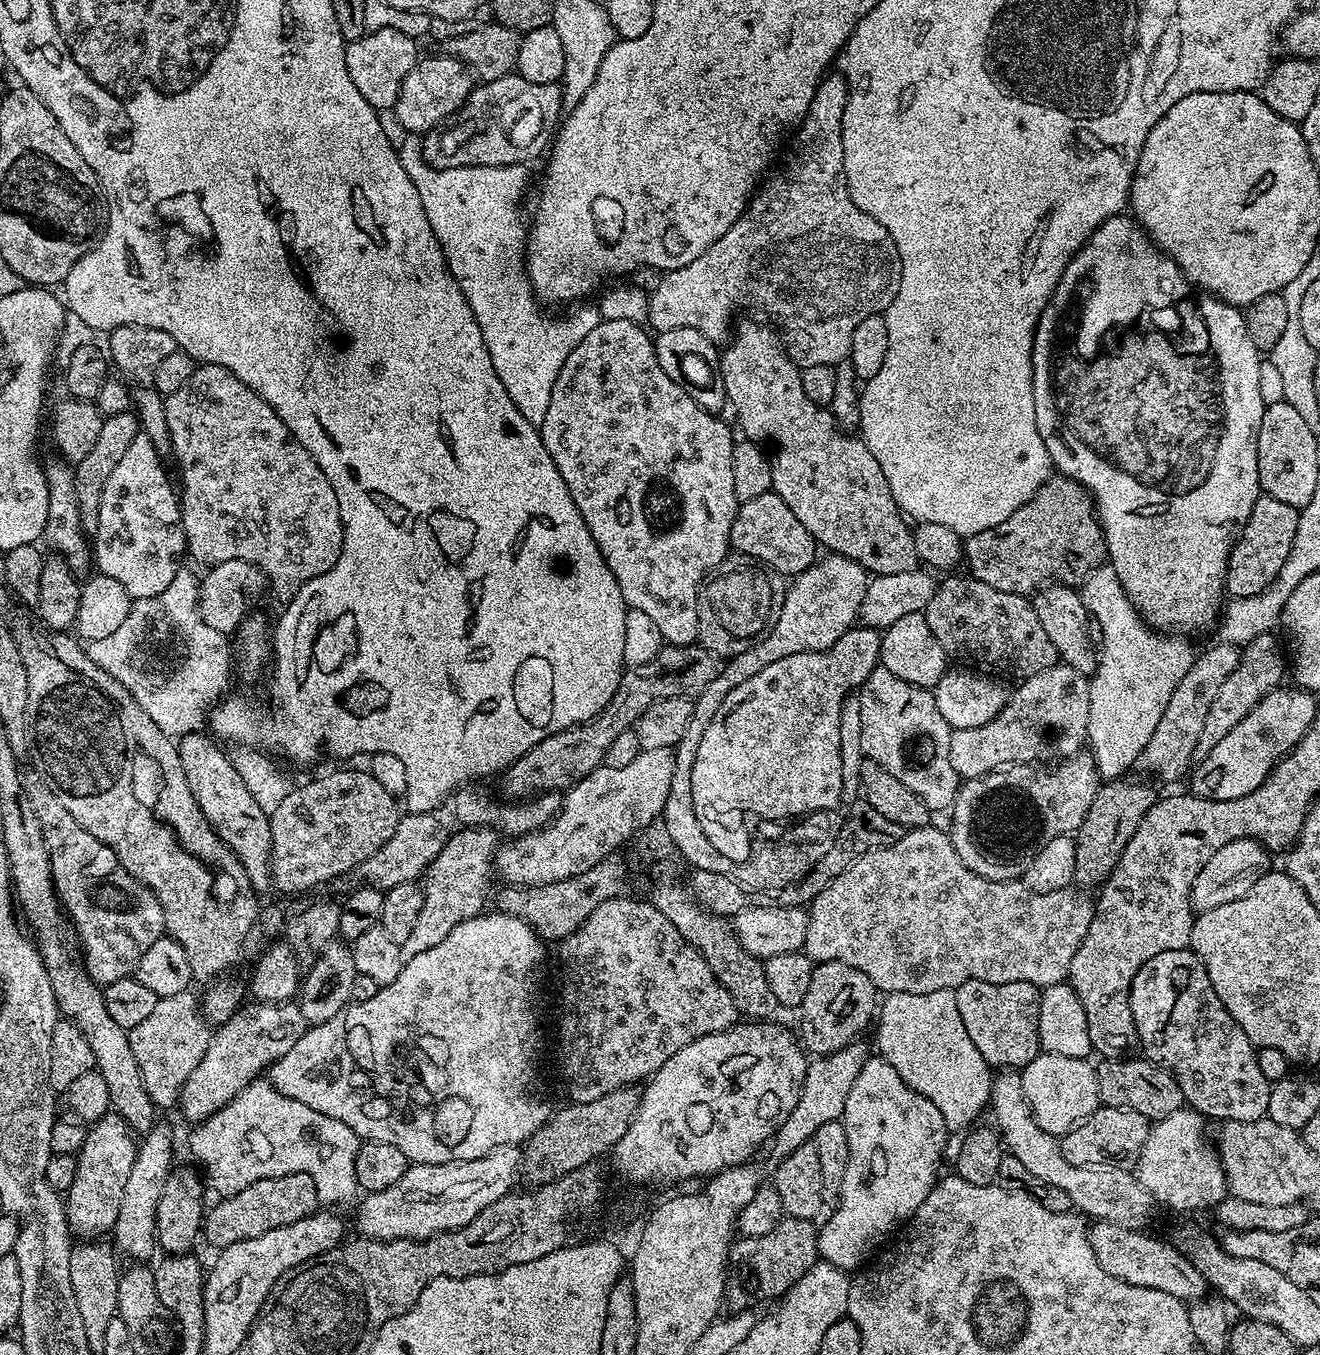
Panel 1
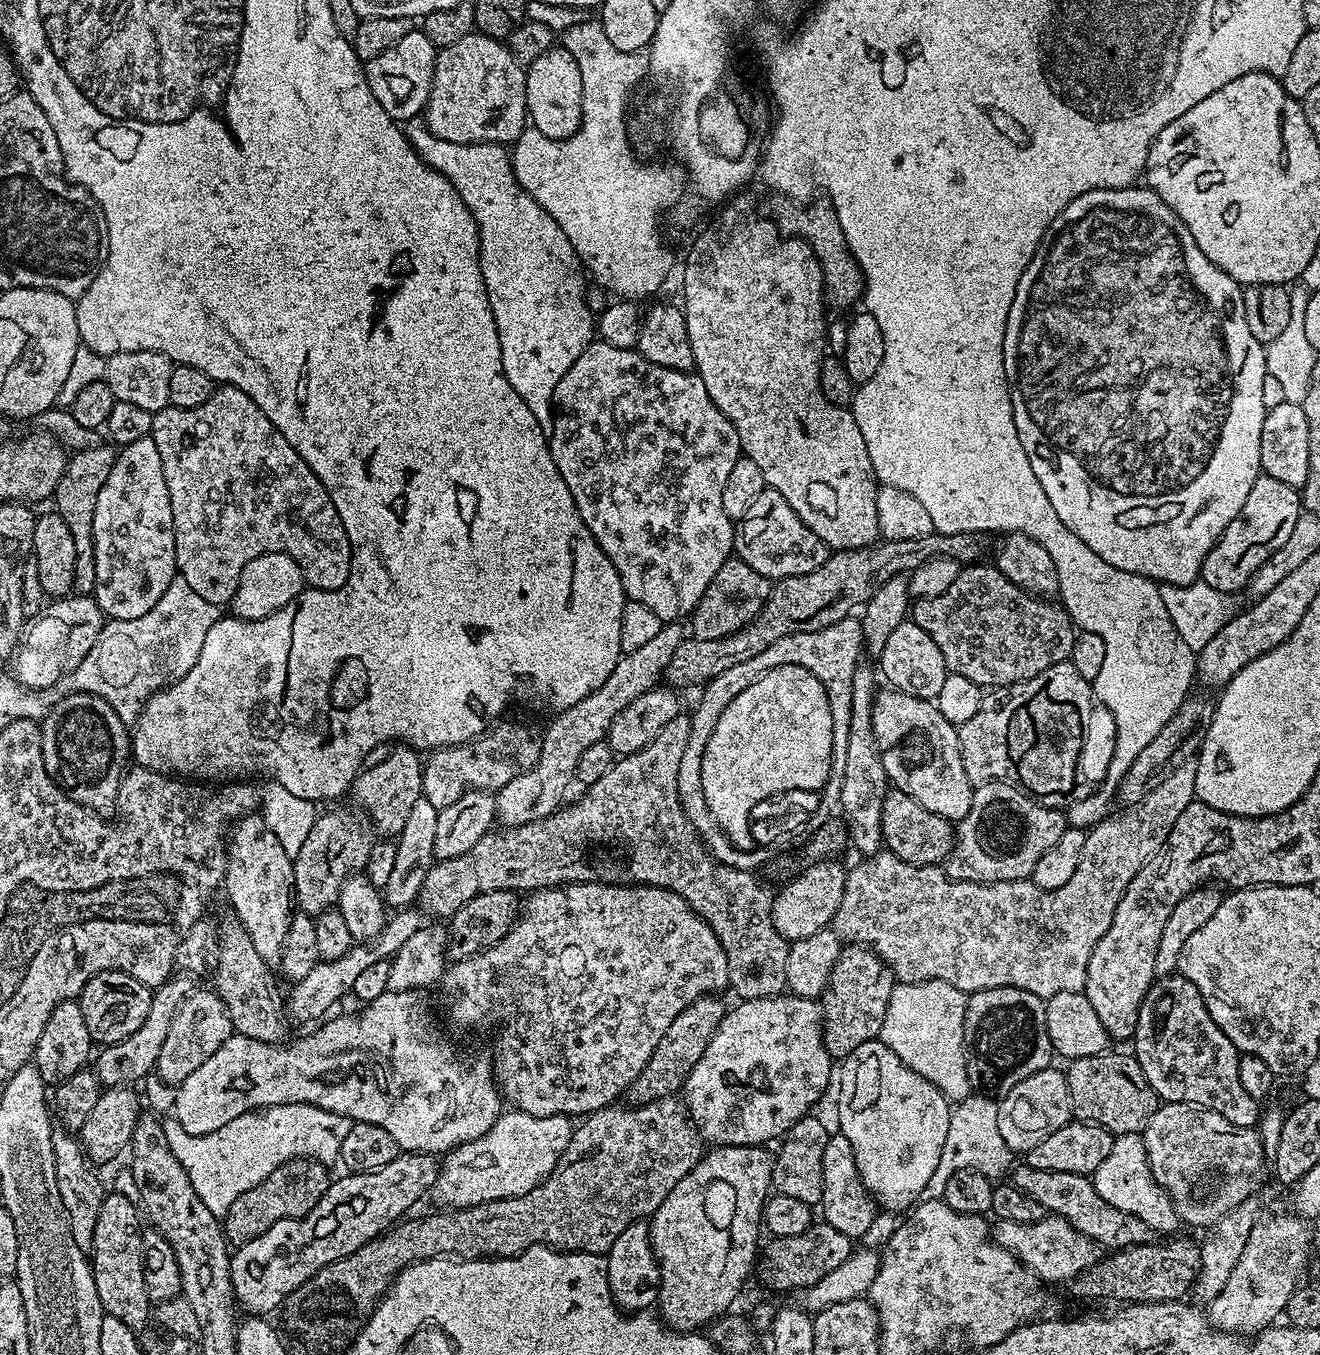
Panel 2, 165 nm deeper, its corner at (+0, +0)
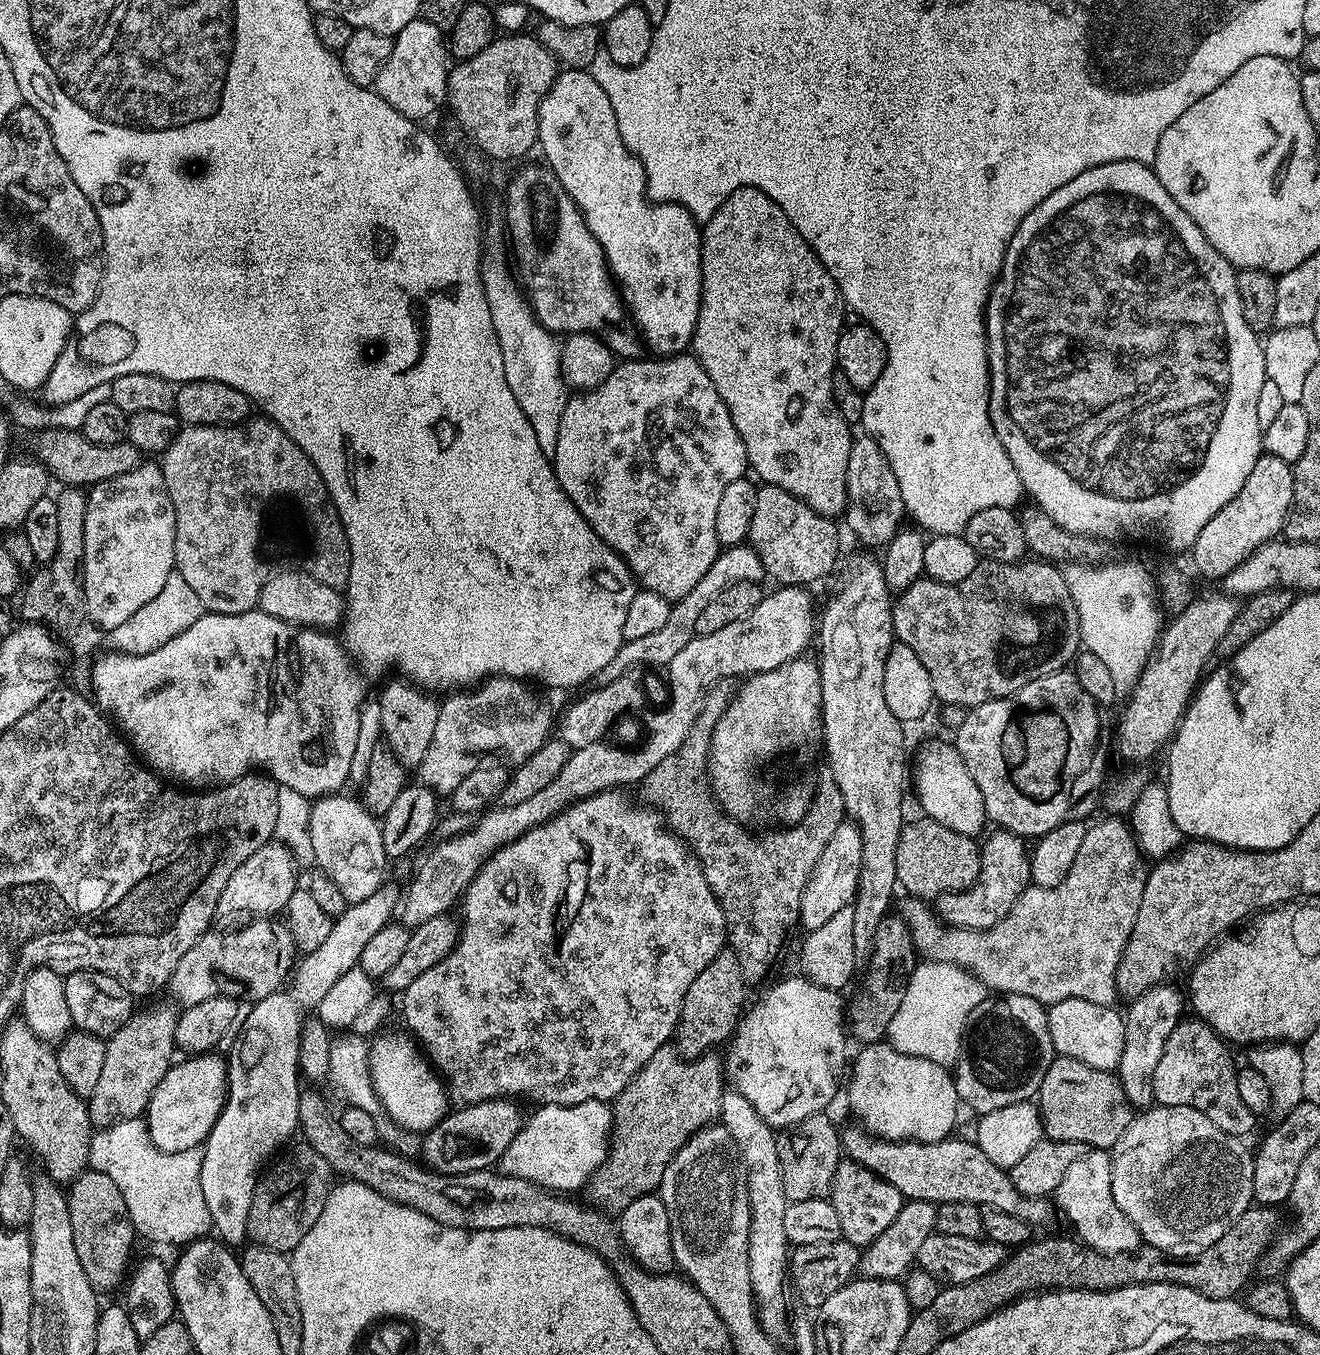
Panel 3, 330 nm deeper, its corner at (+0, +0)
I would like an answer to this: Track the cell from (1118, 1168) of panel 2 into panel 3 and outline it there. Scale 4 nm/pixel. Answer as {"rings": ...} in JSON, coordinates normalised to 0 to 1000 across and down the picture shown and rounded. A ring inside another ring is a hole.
{"rings":[[[823,849],[808,863],[805,872],[798,880],[799,888],[812,903],[814,911],[819,918],[835,925],[850,925],[864,920],[864,908],[847,893],[842,880],[842,855],[836,849]]]}

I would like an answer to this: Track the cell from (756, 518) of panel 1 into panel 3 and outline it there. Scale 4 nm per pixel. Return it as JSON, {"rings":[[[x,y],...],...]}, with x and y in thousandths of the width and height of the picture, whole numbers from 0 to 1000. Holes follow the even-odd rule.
{"rings":[[[577,356],[573,361],[573,367],[571,368],[571,383],[568,385],[568,391],[567,392],[566,401],[574,409],[574,412],[577,412],[577,418],[580,423],[583,426],[586,425],[591,432],[615,432],[617,428],[621,428],[623,425],[627,425],[633,419],[633,413],[636,410],[636,393],[633,390],[634,385],[629,381],[623,381],[620,379],[614,373],[611,373],[611,370],[608,370],[605,368],[602,368],[602,365],[598,365],[595,362],[592,362],[586,357]]]}

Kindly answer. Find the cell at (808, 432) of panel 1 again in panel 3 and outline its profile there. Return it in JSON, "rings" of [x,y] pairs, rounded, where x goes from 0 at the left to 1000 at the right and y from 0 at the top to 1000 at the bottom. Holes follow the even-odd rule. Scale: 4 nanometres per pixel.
{"rings":[[[573,139],[556,140],[556,143],[553,143],[553,146],[547,149],[547,152],[544,152],[542,157],[533,166],[530,173],[530,187],[532,187],[532,217],[523,260],[530,266],[532,273],[538,276],[538,282],[541,282],[541,288],[544,288],[547,297],[550,297],[550,303],[553,303],[556,317],[559,317],[559,323],[562,323],[562,329],[565,329],[567,346],[570,349],[573,348],[573,355],[586,357],[602,365],[602,368],[611,370],[611,373],[614,373],[620,379],[636,382],[636,378],[637,380],[642,371],[641,341],[644,339],[644,329],[647,324],[647,319],[642,311],[638,308],[630,293],[630,276],[634,274],[635,249],[641,239],[639,237],[641,225],[636,220],[636,215],[632,205],[629,205],[618,186],[607,176],[605,170],[602,170],[602,167],[598,165],[593,155]]]}

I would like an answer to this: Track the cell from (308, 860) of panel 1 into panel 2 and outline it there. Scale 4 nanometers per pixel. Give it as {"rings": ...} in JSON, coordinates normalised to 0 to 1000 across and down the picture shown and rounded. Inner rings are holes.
{"rings":[[[300,551],[295,554],[292,560],[286,562],[286,565],[273,569],[267,577],[265,587],[270,590],[269,596],[278,603],[289,618],[300,618],[306,613],[308,607],[311,607],[314,592],[317,592],[322,585],[323,570],[319,556],[311,551]]]}

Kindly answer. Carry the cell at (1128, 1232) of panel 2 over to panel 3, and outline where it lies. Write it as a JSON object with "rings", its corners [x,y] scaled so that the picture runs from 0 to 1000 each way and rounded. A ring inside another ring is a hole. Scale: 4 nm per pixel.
{"rings":[[[654,832],[639,833],[636,835],[636,846],[639,852],[665,869],[677,875],[689,886],[704,886],[708,889],[732,887],[753,893],[760,893],[761,896],[768,896],[779,903],[791,903],[798,894],[796,885],[790,883],[775,883],[761,863],[753,861],[747,852],[736,841],[724,841],[719,840],[697,844],[695,841],[667,841],[659,838]]]}

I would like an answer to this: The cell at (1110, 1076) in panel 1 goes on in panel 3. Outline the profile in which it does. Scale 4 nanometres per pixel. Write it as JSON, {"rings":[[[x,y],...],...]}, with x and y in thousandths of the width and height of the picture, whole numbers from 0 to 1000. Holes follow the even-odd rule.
{"rings":[[[800,779],[795,784],[795,790],[789,796],[786,817],[793,841],[817,843],[827,849],[842,849],[859,826],[858,814],[850,804],[848,793],[829,790],[823,784],[807,779]]]}

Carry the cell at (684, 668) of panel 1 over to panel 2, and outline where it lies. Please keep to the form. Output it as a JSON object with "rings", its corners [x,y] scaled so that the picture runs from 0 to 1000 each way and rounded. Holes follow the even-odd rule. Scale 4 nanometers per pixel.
{"rings":[[[736,393],[719,396],[707,394],[702,397],[670,399],[660,401],[658,404],[648,404],[640,407],[631,407],[627,413],[620,418],[620,421],[587,429],[583,441],[577,447],[577,450],[567,461],[562,462],[562,465],[550,468],[550,471],[518,472],[517,477],[514,477],[514,480],[511,481],[511,486],[506,492],[505,504],[512,509],[521,508],[523,505],[533,506],[544,500],[544,497],[549,494],[577,483],[577,480],[586,477],[589,471],[626,465],[626,462],[632,462],[632,459],[646,454],[649,451],[648,449],[654,449],[660,440],[669,431],[674,430],[674,427],[689,424],[708,410],[725,413],[728,418],[742,414],[742,399],[742,395]]]}

